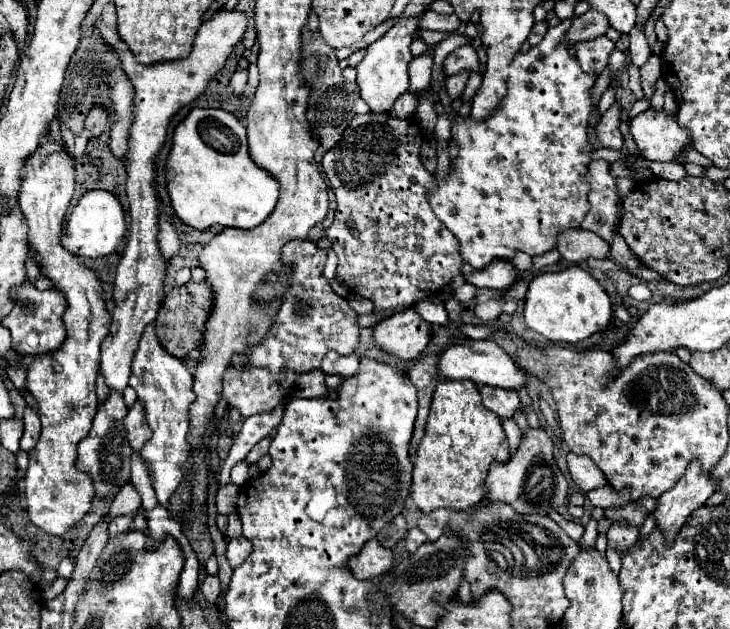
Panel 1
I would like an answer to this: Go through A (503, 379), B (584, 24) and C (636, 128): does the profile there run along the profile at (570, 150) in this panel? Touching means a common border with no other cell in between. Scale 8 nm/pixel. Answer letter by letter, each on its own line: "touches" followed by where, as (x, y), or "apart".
A: apart
B: touches (565, 34)
C: apart

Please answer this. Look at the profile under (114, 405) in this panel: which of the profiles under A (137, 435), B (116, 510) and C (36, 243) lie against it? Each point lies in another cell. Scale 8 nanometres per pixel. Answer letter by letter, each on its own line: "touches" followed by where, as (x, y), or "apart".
A: touches (125, 431)
B: touches (121, 488)
C: touches (76, 453)

